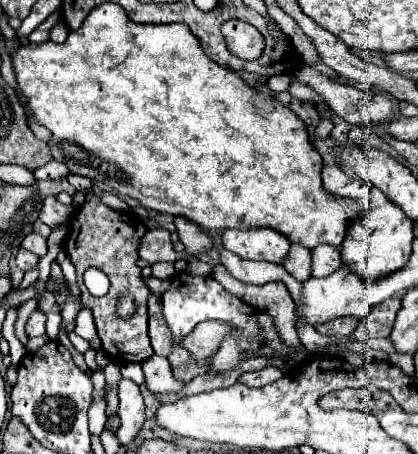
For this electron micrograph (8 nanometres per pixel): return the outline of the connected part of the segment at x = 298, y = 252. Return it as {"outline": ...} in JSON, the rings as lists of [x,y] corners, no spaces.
{"outline":[[[292,244],[292,252],[288,254],[288,260],[284,260],[284,268],[298,282],[308,280],[310,278],[310,252],[308,252],[308,248],[304,248],[300,244]]]}

